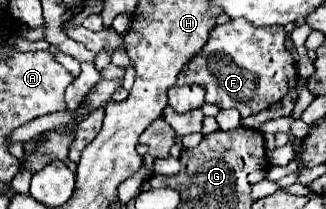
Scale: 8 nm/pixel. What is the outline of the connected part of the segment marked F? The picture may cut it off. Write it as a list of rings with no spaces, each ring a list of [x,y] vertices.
[[[234,19],[228,21],[224,25],[218,25],[212,29],[208,43],[204,45],[202,53],[198,53],[178,75],[178,85],[188,85],[188,83],[196,83],[202,85],[208,91],[208,103],[214,103],[218,109],[238,109],[242,113],[242,117],[250,117],[256,115],[264,109],[268,109],[270,105],[274,105],[276,101],[280,101],[290,87],[296,85],[296,65],[292,55],[286,51],[284,47],[284,29],[280,25],[272,25],[272,27],[254,27],[248,25],[246,19]]]

